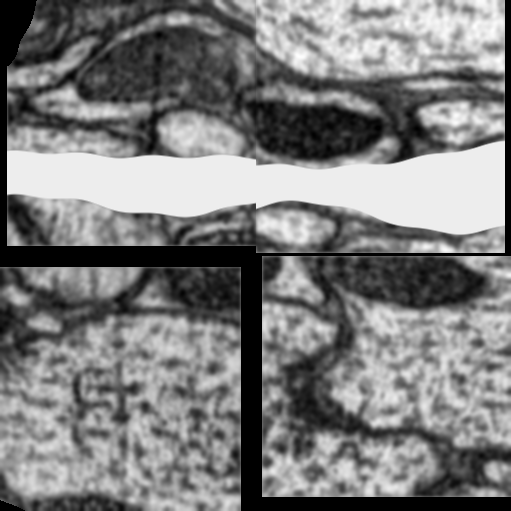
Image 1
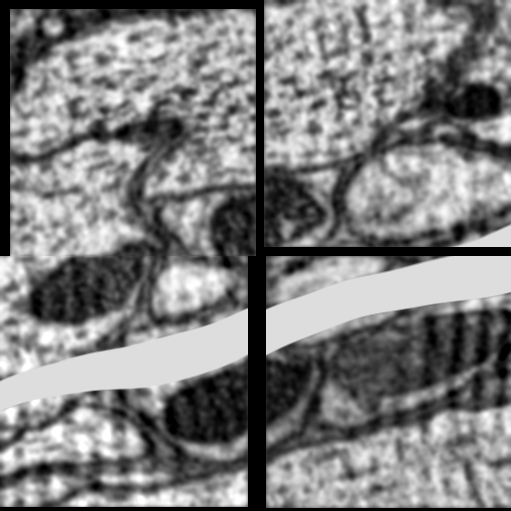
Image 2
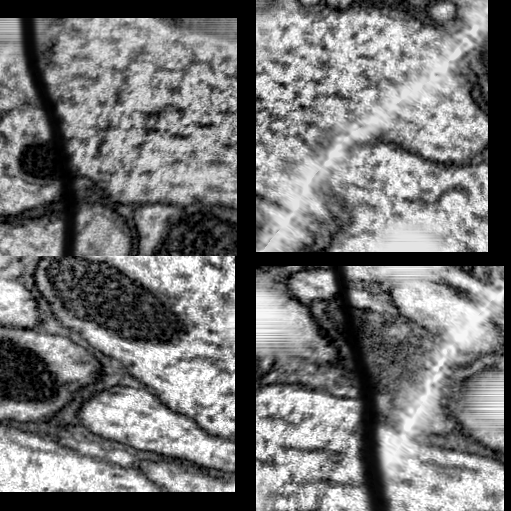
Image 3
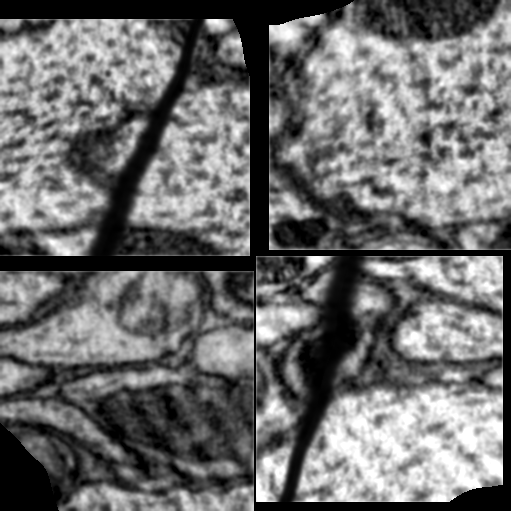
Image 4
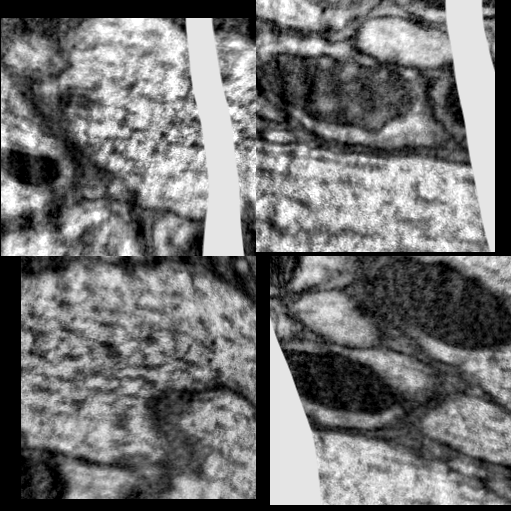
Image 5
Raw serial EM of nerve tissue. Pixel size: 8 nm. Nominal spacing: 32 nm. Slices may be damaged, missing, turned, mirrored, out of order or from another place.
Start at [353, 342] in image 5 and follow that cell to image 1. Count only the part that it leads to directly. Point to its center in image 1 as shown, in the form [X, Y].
[296, 227]

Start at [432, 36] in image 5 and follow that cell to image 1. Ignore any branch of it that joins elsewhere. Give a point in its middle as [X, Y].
[189, 132]

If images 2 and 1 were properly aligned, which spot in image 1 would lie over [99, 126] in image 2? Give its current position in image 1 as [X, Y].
[363, 440]

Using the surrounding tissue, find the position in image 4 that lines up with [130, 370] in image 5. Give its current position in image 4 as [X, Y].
[47, 130]

